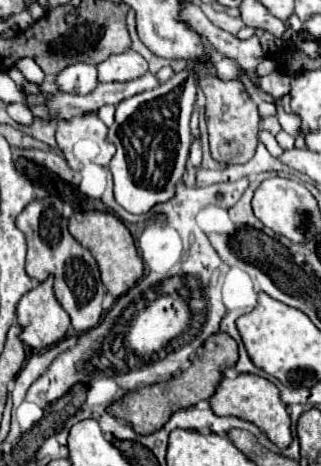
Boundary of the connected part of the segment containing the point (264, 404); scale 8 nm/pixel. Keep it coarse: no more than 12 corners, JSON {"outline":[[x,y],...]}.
{"outline":[[263,376],[223,378],[211,396],[217,416],[253,422],[281,450],[291,422]]}

